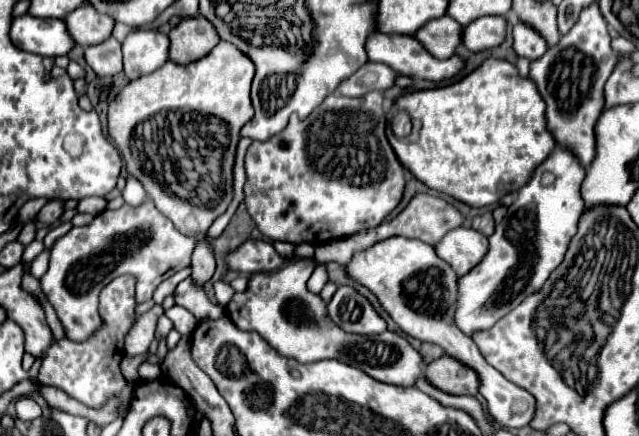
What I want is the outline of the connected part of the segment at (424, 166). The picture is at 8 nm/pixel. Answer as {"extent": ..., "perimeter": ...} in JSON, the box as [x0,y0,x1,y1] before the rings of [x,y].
{"extent":[387,58,555,206],"perimeter":[[[489,58],[459,82],[401,96],[393,112],[407,112],[421,124],[419,134],[397,138],[387,130],[401,164],[429,188],[469,206],[497,204],[505,194],[519,192],[535,168],[555,148],[555,136],[547,130],[545,100],[535,82],[517,74],[511,62]]]}

